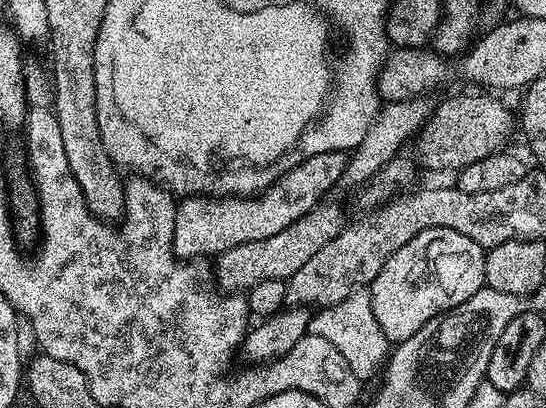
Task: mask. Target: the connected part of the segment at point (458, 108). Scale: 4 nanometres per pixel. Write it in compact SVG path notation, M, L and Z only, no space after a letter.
M474 91L478 93L460 93L457 97L450 97L442 102L438 101L437 105L433 108L431 116L428 117L427 123L424 124L419 135L416 139L416 144L418 143L418 155L416 154L417 162L424 168L424 166L432 171L450 171L450 173L459 172L461 169L465 169L470 163L478 163L478 159L486 159L486 155L494 155L495 153L501 152L505 148L504 145L512 137L512 125L514 129L514 113L507 109L502 102L499 101L499 96L489 95L484 91Z

